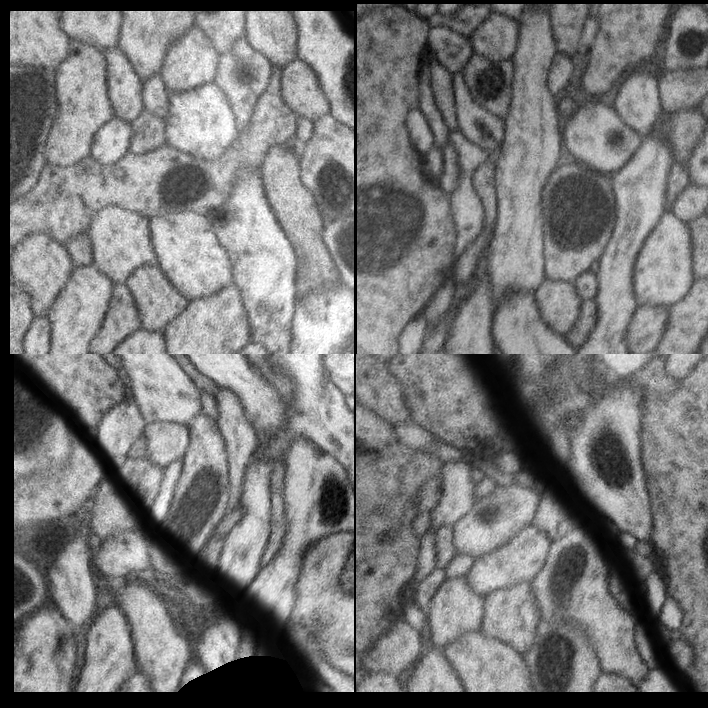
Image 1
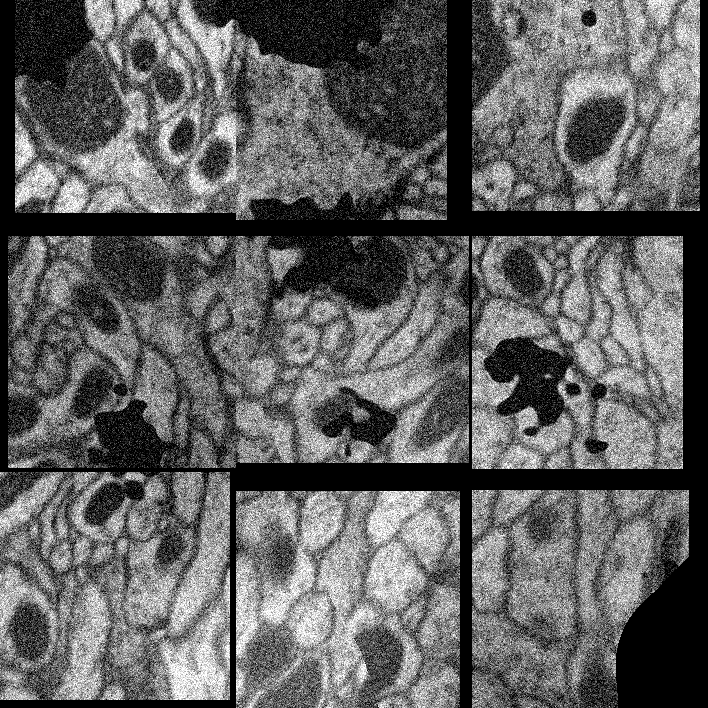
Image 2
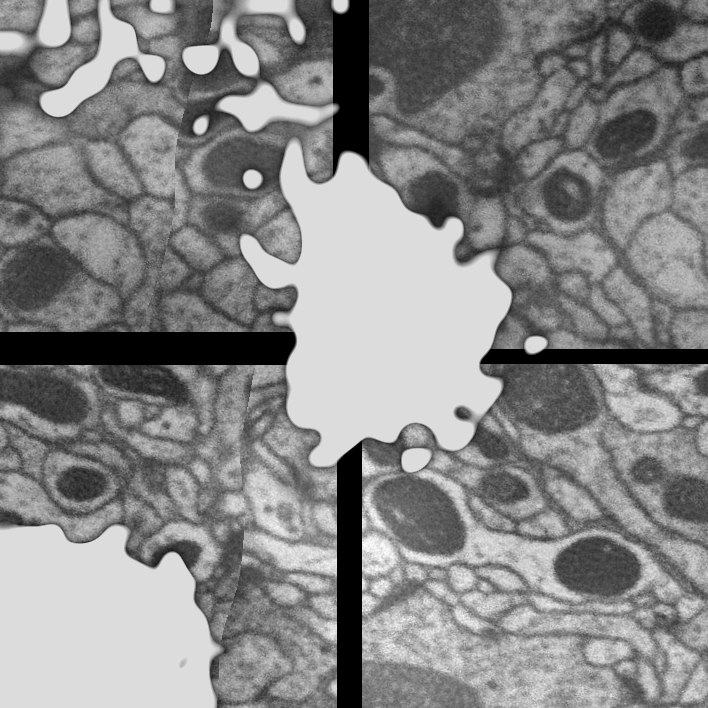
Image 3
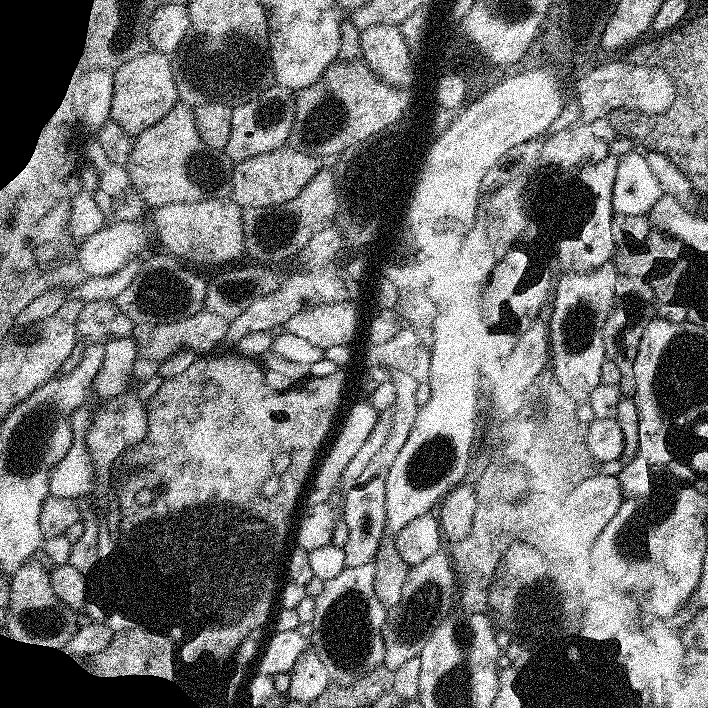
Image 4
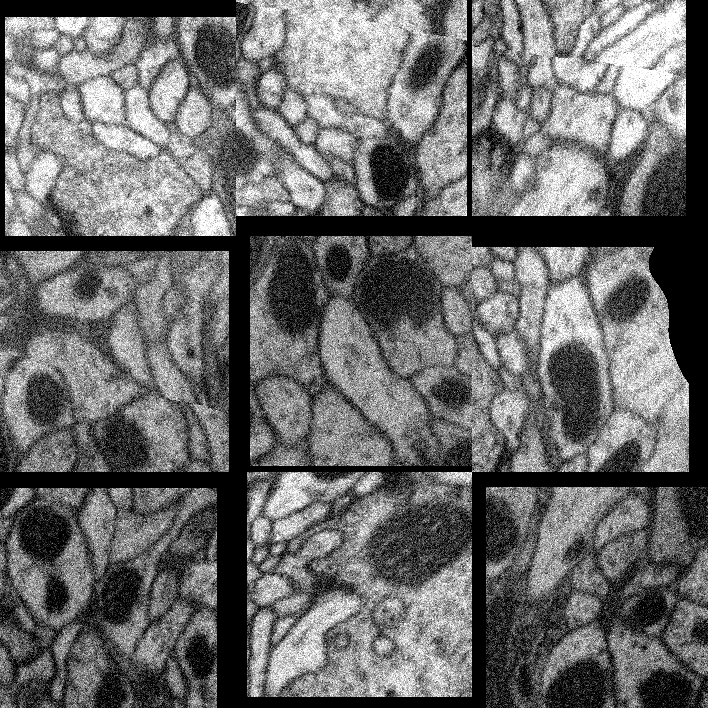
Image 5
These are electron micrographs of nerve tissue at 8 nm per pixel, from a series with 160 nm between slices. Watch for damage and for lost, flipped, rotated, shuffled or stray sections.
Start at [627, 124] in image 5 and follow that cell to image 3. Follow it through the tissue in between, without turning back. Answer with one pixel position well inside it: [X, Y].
[704, 74]

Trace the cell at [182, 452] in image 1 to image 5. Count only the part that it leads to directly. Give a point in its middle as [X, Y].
[193, 119]

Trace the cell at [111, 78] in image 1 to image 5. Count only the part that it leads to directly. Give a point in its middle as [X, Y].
[343, 250]

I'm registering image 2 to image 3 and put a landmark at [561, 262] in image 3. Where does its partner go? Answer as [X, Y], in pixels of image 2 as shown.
[578, 294]

